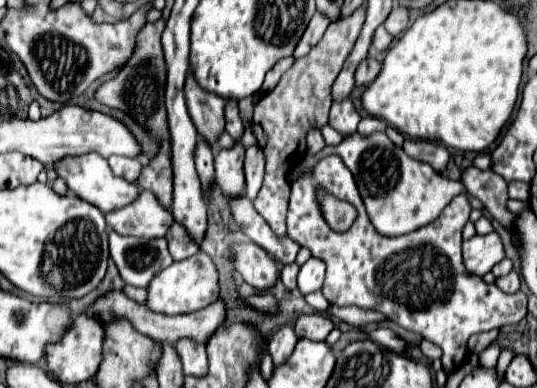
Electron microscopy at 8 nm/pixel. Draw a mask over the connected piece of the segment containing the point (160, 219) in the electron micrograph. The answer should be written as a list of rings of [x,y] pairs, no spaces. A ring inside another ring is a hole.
[[[142,190],[132,204],[106,214],[108,228],[122,236],[160,238],[168,232],[172,220],[172,214],[164,210],[148,190]]]

